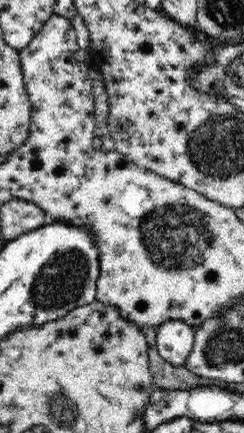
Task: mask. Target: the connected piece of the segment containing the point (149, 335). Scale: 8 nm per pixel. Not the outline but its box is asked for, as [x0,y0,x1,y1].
[142,326,223,390]

